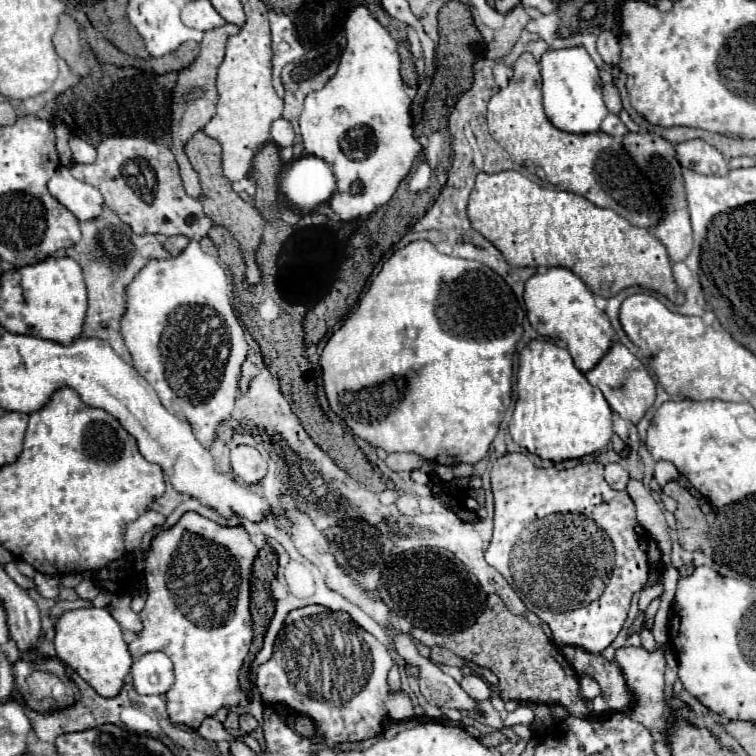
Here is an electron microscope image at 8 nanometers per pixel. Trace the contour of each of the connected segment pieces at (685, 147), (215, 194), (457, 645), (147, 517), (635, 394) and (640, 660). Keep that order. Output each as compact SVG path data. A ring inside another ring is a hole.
M692 139L676 145L676 159L682 167L702 175L726 175L728 163L724 155L702 139Z
M198 131L188 143L186 143L186 155L192 163L192 167L196 169L198 177L200 177L200 185L202 185L202 195L204 195L204 211L212 217L214 223L224 225L226 229L230 229L230 233L236 237L236 241L240 243L240 249L244 253L246 259L246 281L250 285L256 285L260 281L260 269L256 265L256 249L262 241L262 229L264 229L264 219L258 213L258 209L250 203L246 203L234 189L232 183L222 175L222 149L220 143L214 141L212 137L208 137L206 133Z
M488 595L486 611L476 619L470 629L452 635L434 635L412 627L412 637L426 647L446 647L458 657L472 661L480 667L488 667L500 679L500 697L504 701L524 701L524 703L544 703L544 705L564 705L574 717L588 717L586 701L580 699L578 675L566 663L560 649L546 637L540 625L530 623L526 617L512 615L498 595Z
M146 511L144 515L140 515L134 523L130 523L130 527L126 527L126 533L124 533L126 551L134 551L140 545L142 535L146 531L150 531L154 525L162 525L164 521L166 521L166 517L156 511Z
M614 343L612 349L608 351L608 355L604 355L600 359L600 363L592 371L586 373L586 379L604 393L604 397L610 403L612 411L616 411L622 419L626 419L626 421L630 421L634 425L654 405L656 385L654 385L650 373L642 365L642 361L636 355L632 355L622 343Z
M656 645L654 651L646 651L644 647L620 647L614 655L618 667L622 669L622 675L626 679L628 691L632 695L632 703L626 709L626 715L630 719L642 723L652 735L666 741L668 735L668 717L666 717L666 703L664 703L664 647Z

